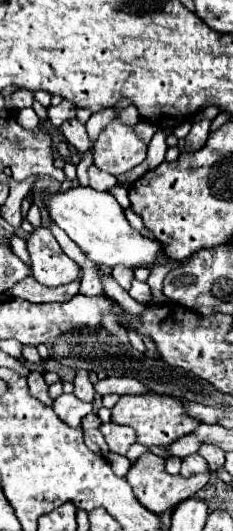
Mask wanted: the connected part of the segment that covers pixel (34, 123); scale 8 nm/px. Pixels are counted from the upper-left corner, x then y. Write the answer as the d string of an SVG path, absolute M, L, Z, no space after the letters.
M32 107L20 109L18 115L16 115L16 119L18 119L18 123L20 123L24 129L38 129L38 127L40 127L40 119L38 119L38 115L36 115L36 111L34 111Z

